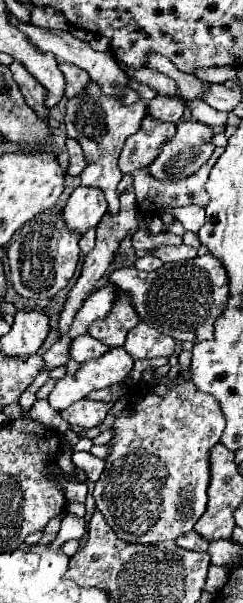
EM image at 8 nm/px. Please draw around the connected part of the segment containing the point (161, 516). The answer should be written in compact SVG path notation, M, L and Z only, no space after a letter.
M180 374L178 376L178 383L166 396L152 396L150 390L134 390L130 394L130 408L126 408L114 422L114 438L112 438L112 454L106 458L106 470L102 472L100 480L96 482L94 486L94 500L96 500L96 506L98 510L104 514L108 526L116 532L118 538L126 540L126 542L132 542L132 544L156 544L156 542L166 542L166 540L176 540L178 536L194 530L194 524L200 520L200 516L206 512L206 488L208 488L208 482L210 482L210 448L220 440L222 436L222 430L224 430L224 416L222 416L222 410L218 406L218 400L214 400L214 396L210 394L204 394L204 392L198 392L198 388L194 386L192 380L186 380L186 378L180 380Z

